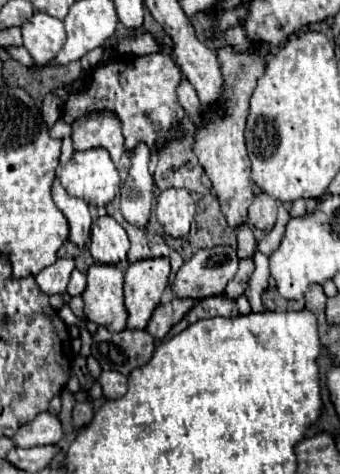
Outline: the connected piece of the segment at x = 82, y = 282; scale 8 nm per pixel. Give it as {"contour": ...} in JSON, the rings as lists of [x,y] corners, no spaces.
{"contour":[[[73,269],[71,277],[69,277],[69,285],[67,285],[67,293],[69,295],[81,295],[85,291],[87,285],[87,277],[85,273],[81,273],[79,269]]]}

